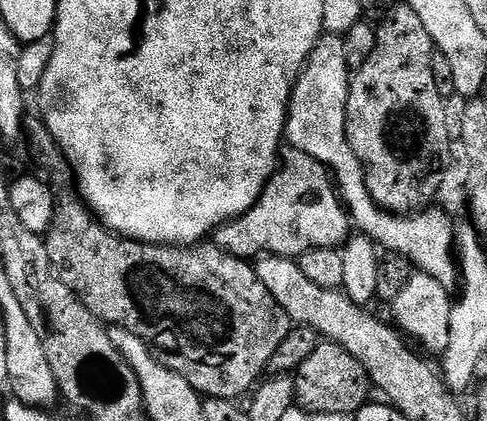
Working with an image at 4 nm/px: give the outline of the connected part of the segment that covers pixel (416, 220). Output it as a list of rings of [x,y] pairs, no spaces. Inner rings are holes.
[[[323,34],[312,49],[306,67],[294,85],[290,112],[286,115],[285,142],[293,150],[308,153],[308,157],[326,166],[353,226],[361,234],[373,239],[383,252],[402,256],[421,274],[436,277],[440,285],[454,289],[460,283],[460,267],[456,262],[455,220],[450,220],[444,212],[434,211],[435,209],[420,211],[409,217],[391,215],[389,211],[378,207],[368,193],[362,166],[346,132],[346,106],[350,96],[351,78],[352,72],[346,66],[343,36]]]

